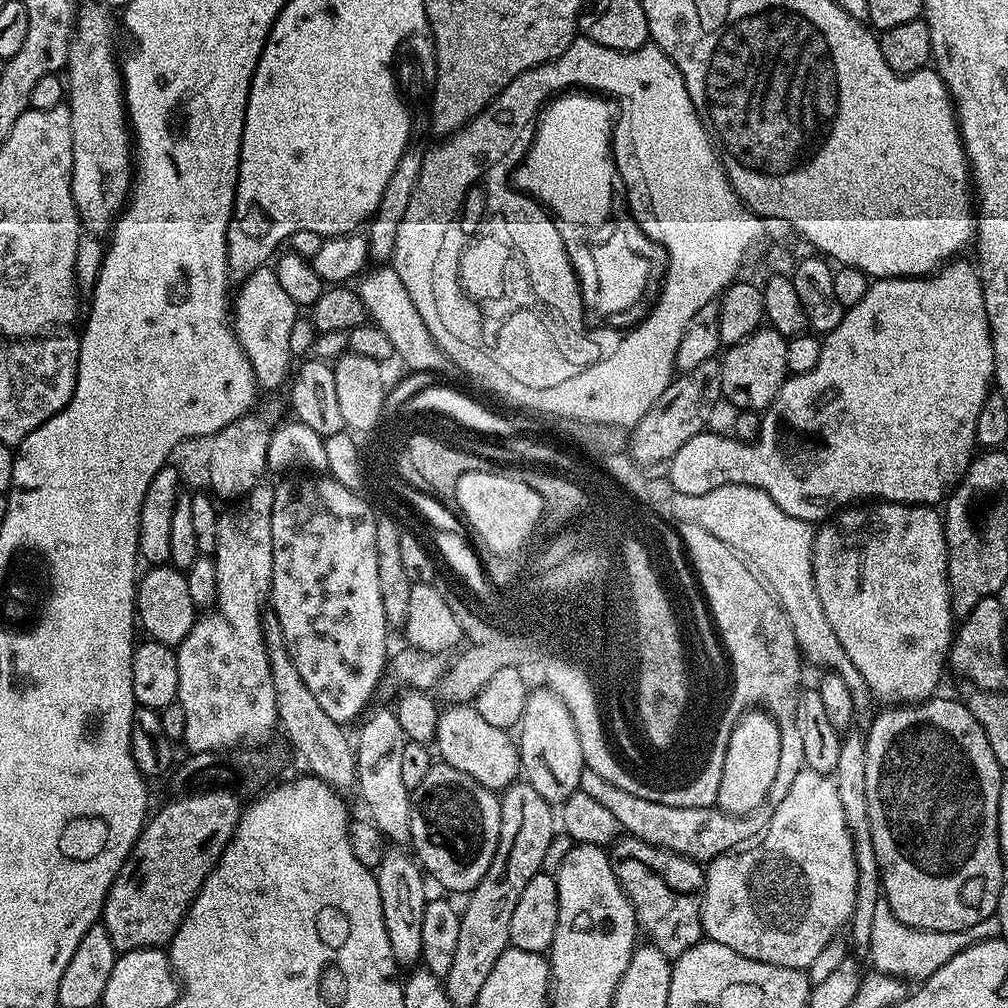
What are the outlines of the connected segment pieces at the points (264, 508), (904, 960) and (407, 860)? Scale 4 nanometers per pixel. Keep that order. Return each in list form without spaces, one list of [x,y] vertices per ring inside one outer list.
[[[261,482],[254,490],[250,490],[248,495],[235,501],[231,506],[221,511],[218,515],[218,538],[216,539],[216,550],[214,559],[218,570],[218,590],[216,591],[216,603],[214,610],[208,610],[197,619],[195,626],[186,634],[184,641],[176,648],[178,658],[178,694],[177,701],[180,701],[186,712],[186,730],[182,741],[183,747],[189,749],[189,753],[210,752],[219,754],[223,748],[236,748],[241,746],[256,746],[259,740],[264,740],[272,731],[278,728],[278,702],[274,702],[274,678],[270,674],[270,658],[268,657],[268,647],[264,644],[264,621],[262,613],[266,608],[266,597],[272,591],[272,535],[270,534],[270,518],[272,517],[272,507],[274,506],[275,487],[268,482]]]
[[[882,898],[878,906],[874,906],[874,926],[870,930],[871,967],[877,972],[898,976],[905,982],[923,982],[930,978],[930,974],[934,974],[934,970],[942,970],[942,966],[946,966],[946,962],[954,958],[954,954],[976,943],[978,937],[981,940],[994,940],[1000,936],[1001,930],[1002,922],[997,915],[986,918],[974,931],[931,932],[911,928],[894,918],[890,906]]]
[[[388,846],[384,849],[382,862],[374,869],[374,875],[378,882],[378,898],[382,898],[382,918],[386,922],[386,938],[390,938],[390,950],[394,950],[397,965],[415,965],[422,954],[425,873],[411,851],[400,846]]]

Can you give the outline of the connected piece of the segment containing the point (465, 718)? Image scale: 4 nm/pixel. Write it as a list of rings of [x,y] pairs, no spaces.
[[[448,706],[440,712],[434,748],[438,756],[440,751],[439,759],[443,763],[469,774],[470,778],[474,778],[482,786],[503,790],[517,783],[521,775],[520,749],[517,741],[508,736],[511,735],[505,729],[490,726],[490,722],[485,722],[475,707]]]

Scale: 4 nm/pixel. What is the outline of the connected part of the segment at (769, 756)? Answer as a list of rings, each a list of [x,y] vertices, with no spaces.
[[[763,710],[747,711],[734,726],[729,744],[726,745],[726,756],[722,762],[722,778],[718,782],[718,798],[715,807],[729,812],[732,816],[745,816],[750,814],[750,810],[762,806],[762,802],[776,787],[779,753],[780,727],[776,725],[776,719]]]

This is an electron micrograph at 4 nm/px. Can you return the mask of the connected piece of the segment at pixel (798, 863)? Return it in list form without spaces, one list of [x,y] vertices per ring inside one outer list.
[[[802,771],[798,778],[794,778],[794,786],[786,793],[786,798],[776,801],[776,809],[770,818],[767,828],[762,835],[751,846],[741,847],[735,852],[725,852],[722,856],[716,856],[713,860],[707,861],[704,873],[704,891],[700,897],[700,917],[704,927],[704,936],[714,942],[722,943],[744,955],[748,959],[758,962],[772,963],[774,966],[796,967],[807,970],[810,962],[826,950],[826,942],[841,935],[840,927],[847,925],[854,914],[856,905],[856,891],[858,890],[858,866],[856,855],[852,845],[852,835],[846,826],[846,814],[842,812],[842,801],[838,798],[836,781],[831,775],[823,772]]]

